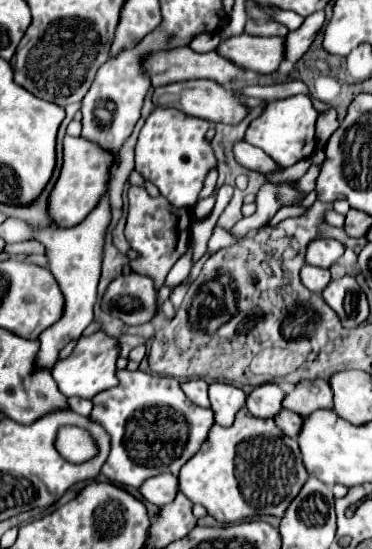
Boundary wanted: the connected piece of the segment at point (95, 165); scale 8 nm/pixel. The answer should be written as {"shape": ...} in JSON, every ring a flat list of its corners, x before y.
{"shape":[[64,137,64,165,50,195,50,215,60,227,74,227,92,213,108,189,108,165,112,165,112,153,108,153,108,149,100,149,96,141,86,141,84,137]]}

